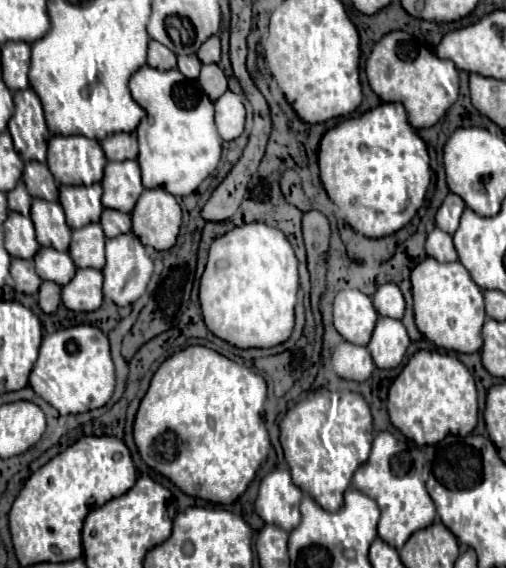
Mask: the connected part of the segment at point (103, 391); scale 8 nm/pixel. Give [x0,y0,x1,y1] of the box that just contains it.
[30,325,114,415]

